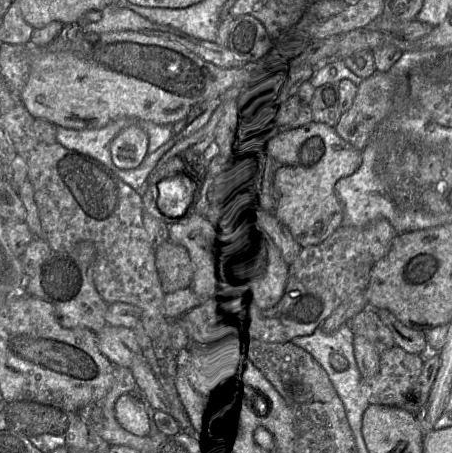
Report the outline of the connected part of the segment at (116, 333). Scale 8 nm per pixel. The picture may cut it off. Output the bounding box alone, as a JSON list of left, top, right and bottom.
[96,324,141,368]

